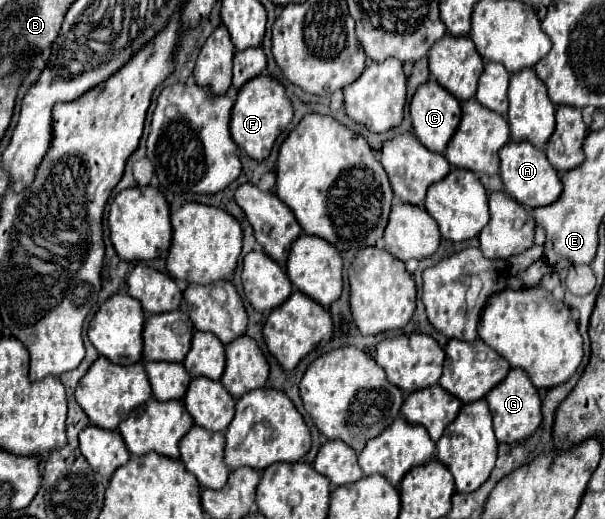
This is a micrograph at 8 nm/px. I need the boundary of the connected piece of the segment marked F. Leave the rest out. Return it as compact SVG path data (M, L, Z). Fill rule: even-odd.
M261 74L257 78L245 82L245 86L237 92L237 100L233 104L233 114L231 114L231 124L229 124L231 138L251 158L263 160L269 156L277 136L291 122L291 118L293 118L293 108L291 108L289 98L285 96L283 84L279 84L271 76Z

